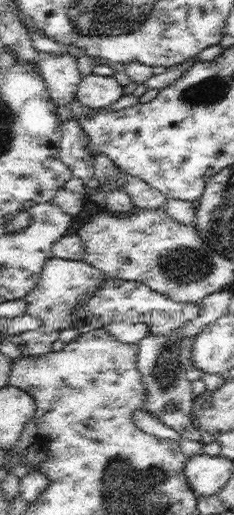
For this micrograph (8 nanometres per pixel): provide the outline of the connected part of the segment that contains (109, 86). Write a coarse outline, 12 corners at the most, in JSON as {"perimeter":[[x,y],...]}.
{"perimeter":[[113,76],[83,78],[78,98],[101,109],[124,97]]}

